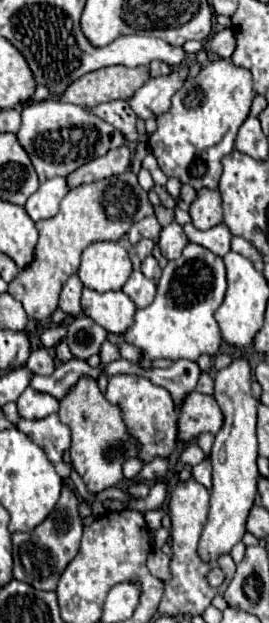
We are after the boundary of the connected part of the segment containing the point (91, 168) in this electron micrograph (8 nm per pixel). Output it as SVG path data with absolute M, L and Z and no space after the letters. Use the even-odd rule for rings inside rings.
M128 146L110 150L108 154L96 158L96 160L90 160L88 164L84 164L76 172L72 172L68 176L68 186L76 188L80 184L88 184L88 182L96 182L96 180L104 180L104 178L122 174L130 168L130 158L132 158L132 152Z

